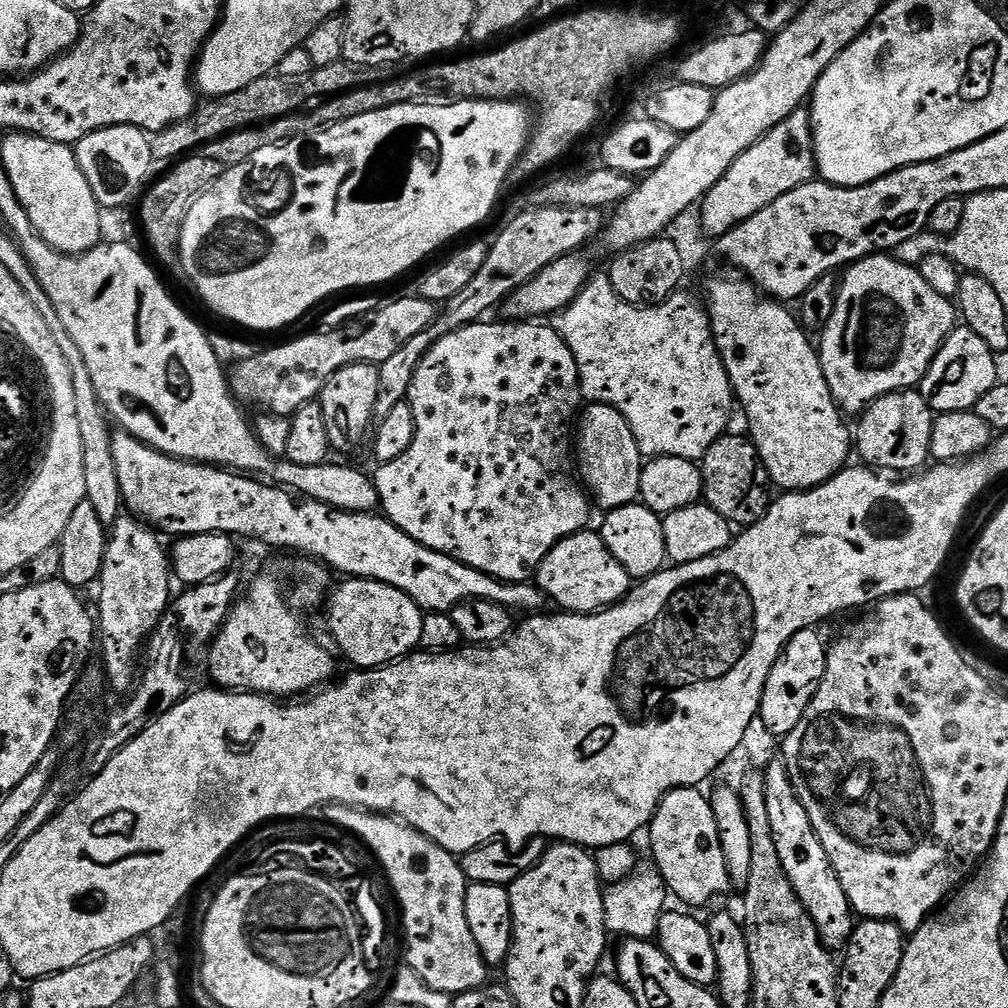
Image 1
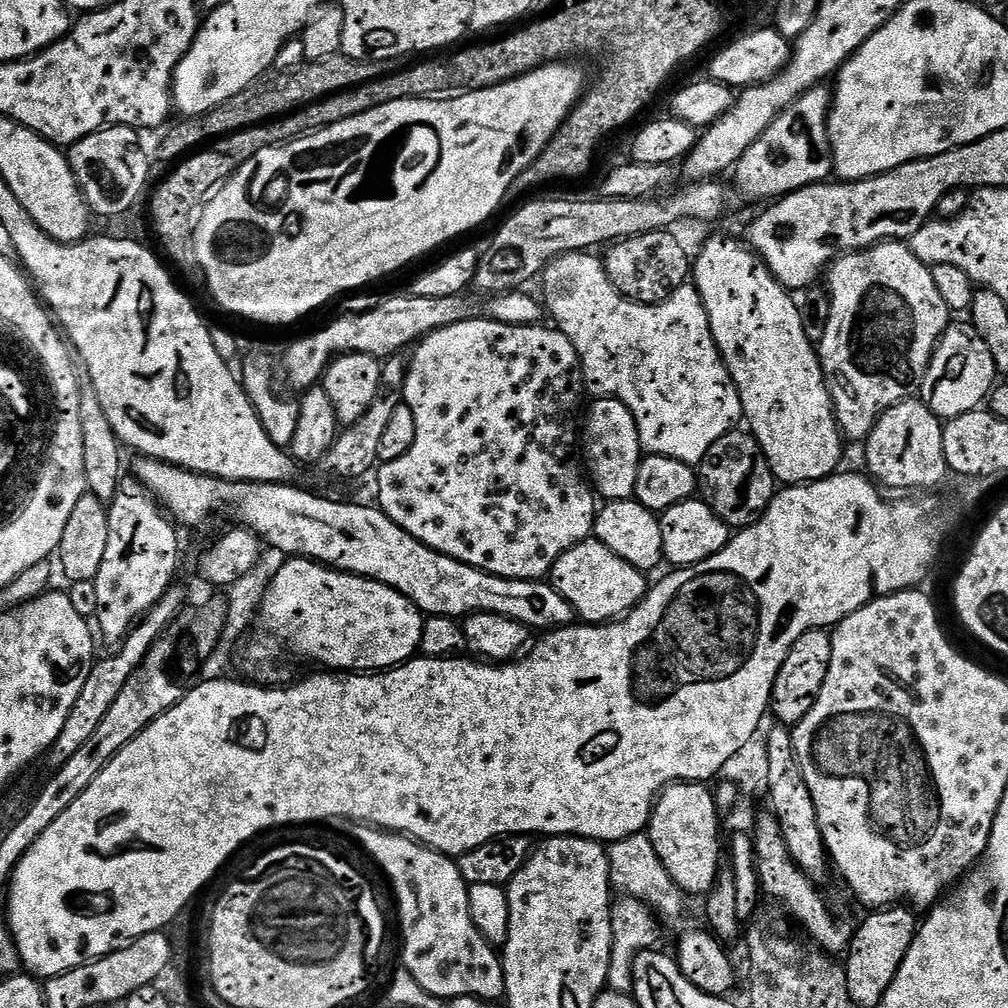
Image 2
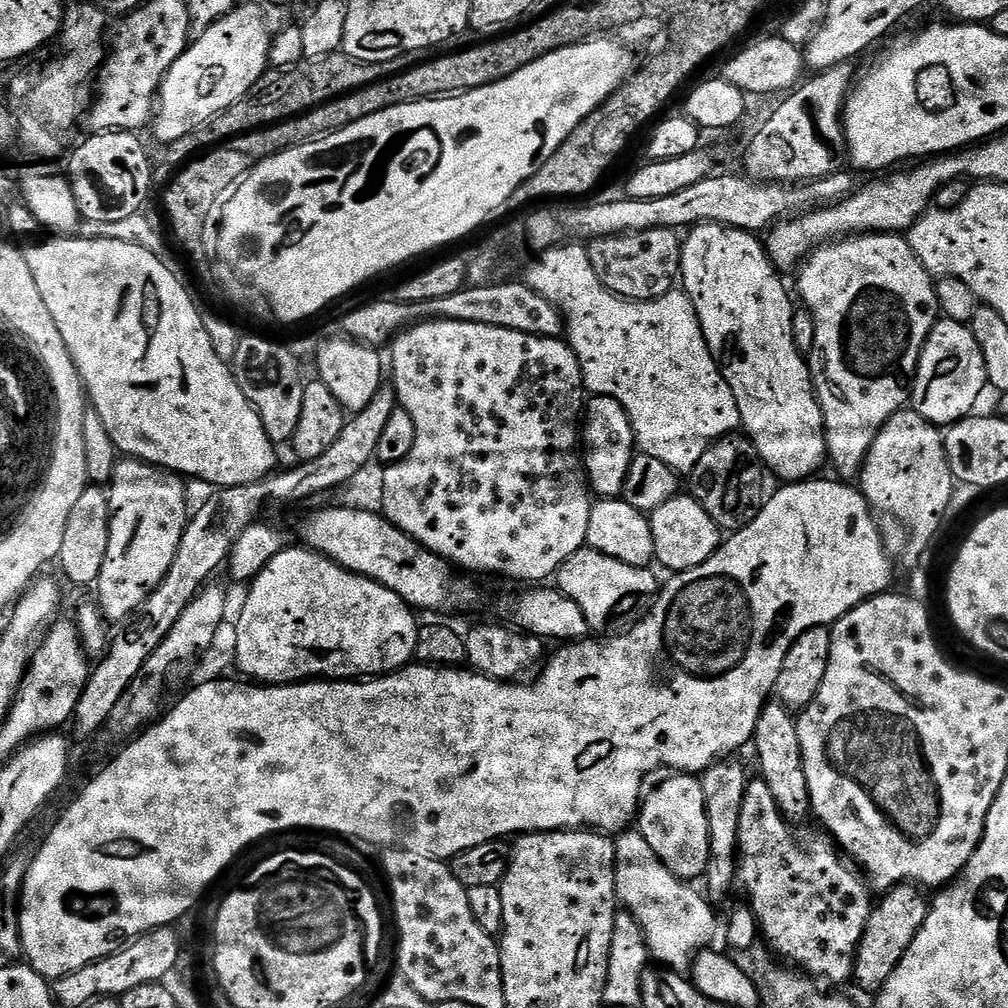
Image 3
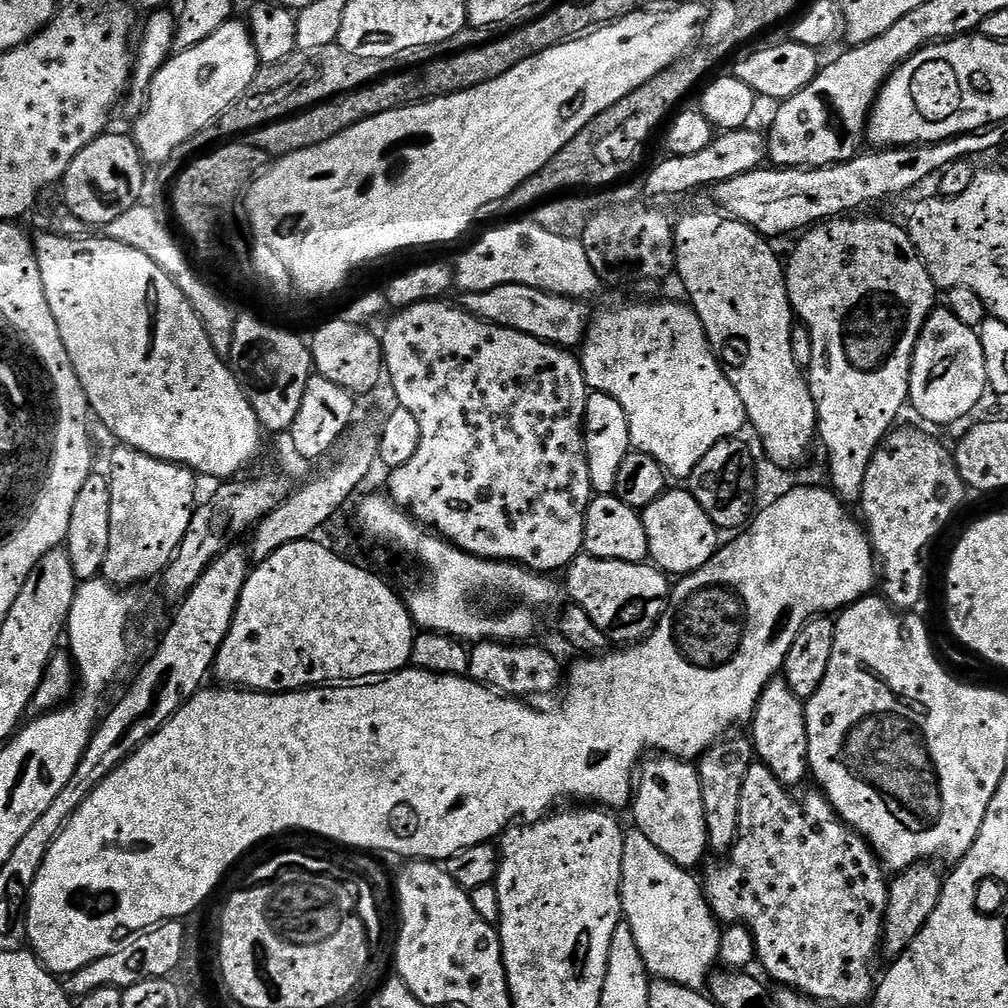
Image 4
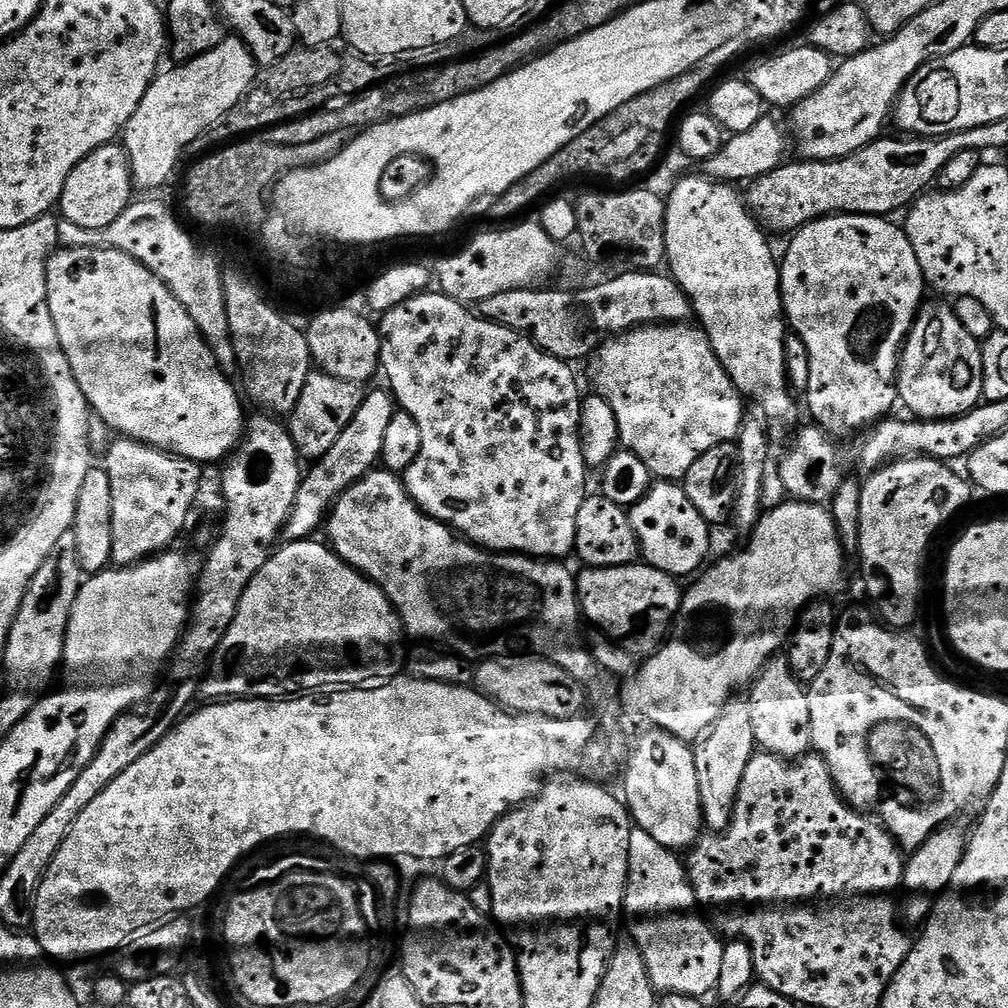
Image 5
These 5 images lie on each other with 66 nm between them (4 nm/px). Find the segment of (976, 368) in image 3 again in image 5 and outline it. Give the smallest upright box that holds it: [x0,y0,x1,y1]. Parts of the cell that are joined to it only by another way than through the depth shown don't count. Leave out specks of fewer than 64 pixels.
[897,301,984,420]

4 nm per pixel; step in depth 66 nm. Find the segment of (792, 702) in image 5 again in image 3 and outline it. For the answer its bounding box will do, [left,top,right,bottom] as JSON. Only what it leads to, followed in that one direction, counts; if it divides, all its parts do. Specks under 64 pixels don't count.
[756,702,812,822]

